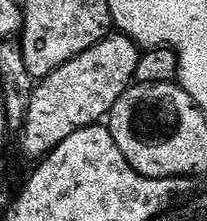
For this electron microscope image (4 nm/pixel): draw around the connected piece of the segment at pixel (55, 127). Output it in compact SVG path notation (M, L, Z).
M113 32L103 38L94 48L86 48L74 60L62 64L50 76L35 83L30 108L26 112L24 125L19 127L20 150L28 158L43 159L66 136L74 136L87 126L103 123L111 114L114 104L129 86L133 85L142 50L133 38Z

